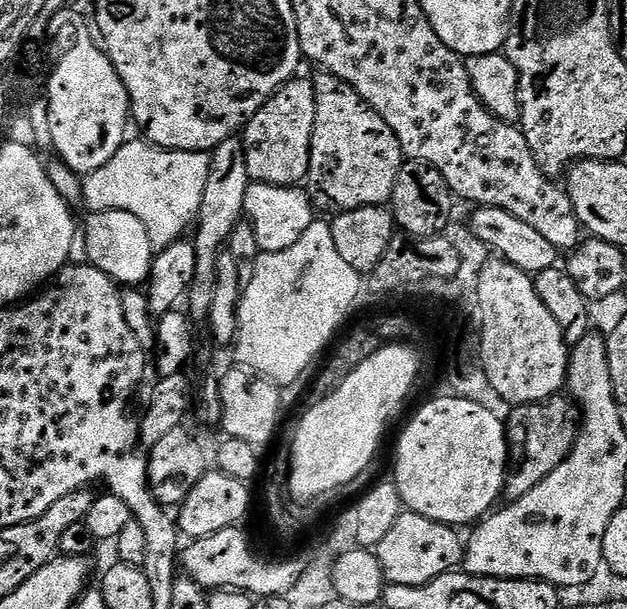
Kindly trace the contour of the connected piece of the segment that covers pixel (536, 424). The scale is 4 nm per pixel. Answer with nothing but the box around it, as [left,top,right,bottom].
[503,396,580,502]

